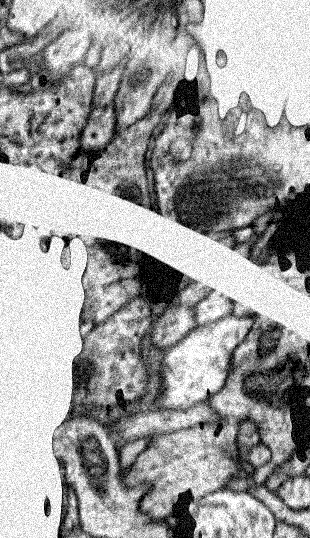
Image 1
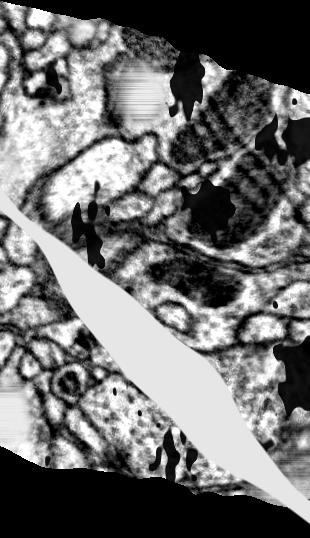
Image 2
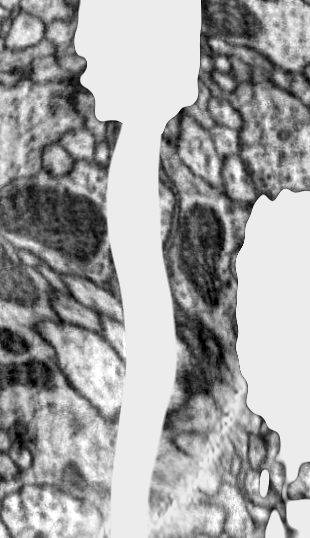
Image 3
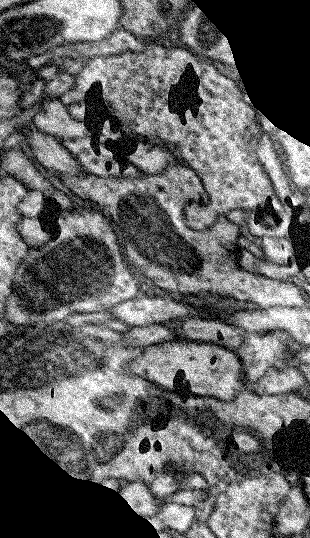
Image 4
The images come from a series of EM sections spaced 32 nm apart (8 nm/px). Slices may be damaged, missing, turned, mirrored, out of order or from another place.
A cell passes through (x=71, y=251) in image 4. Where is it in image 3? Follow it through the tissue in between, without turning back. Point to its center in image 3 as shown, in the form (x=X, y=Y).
(x=66, y=222)

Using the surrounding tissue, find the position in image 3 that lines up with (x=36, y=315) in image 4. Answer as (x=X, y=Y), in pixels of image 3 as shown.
(x=2, y=227)

